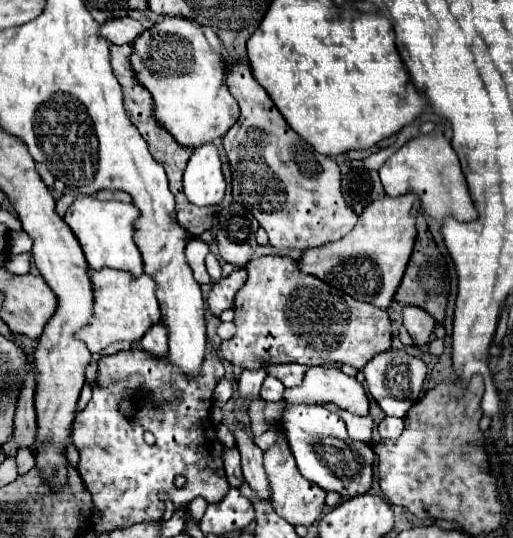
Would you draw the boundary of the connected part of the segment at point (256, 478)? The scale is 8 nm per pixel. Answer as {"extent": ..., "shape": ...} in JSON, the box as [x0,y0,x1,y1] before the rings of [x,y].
{"extent":[234,427,270,501],"shape":[[[238,427],[234,435],[236,435],[236,447],[242,455],[242,471],[246,483],[256,491],[256,495],[262,501],[270,501],[270,485],[262,465],[262,451],[254,445],[254,441],[250,441],[250,437],[242,427]]]}

